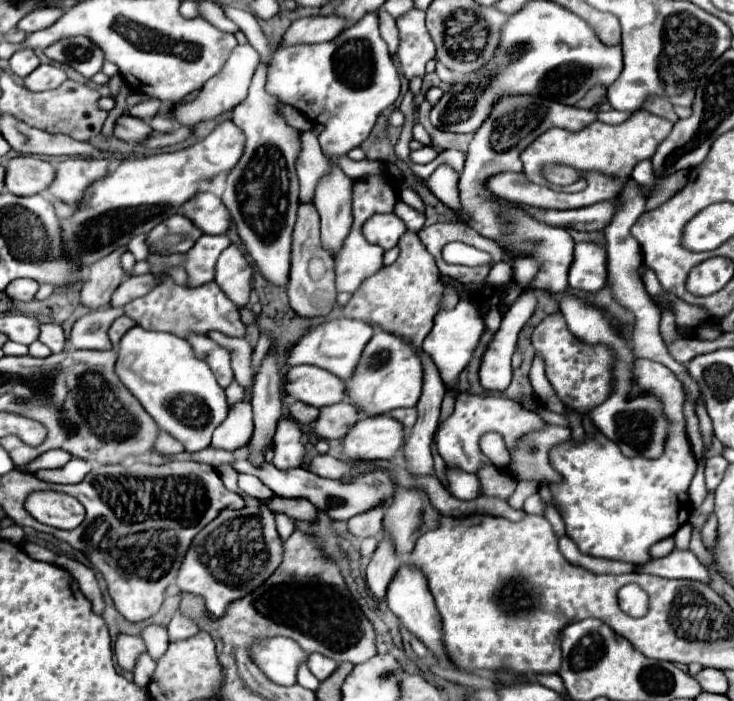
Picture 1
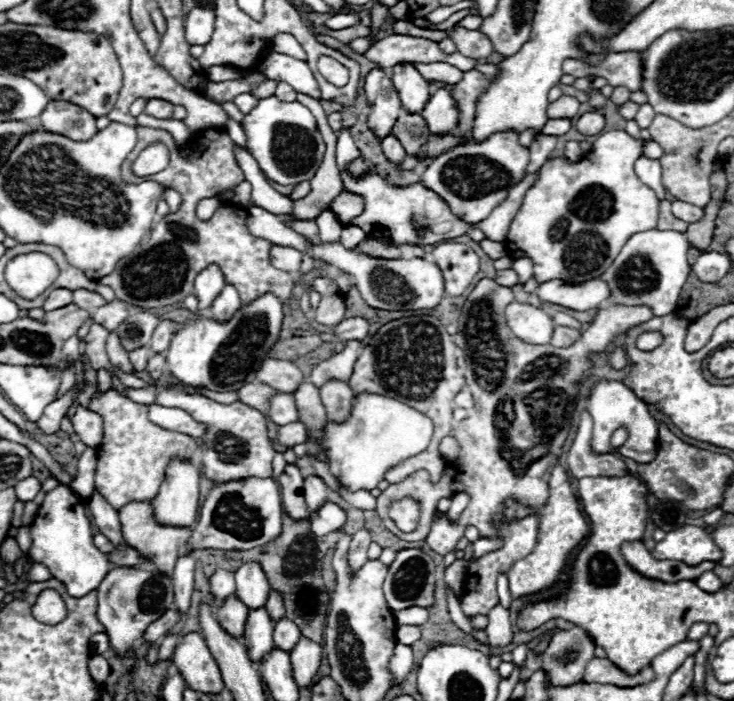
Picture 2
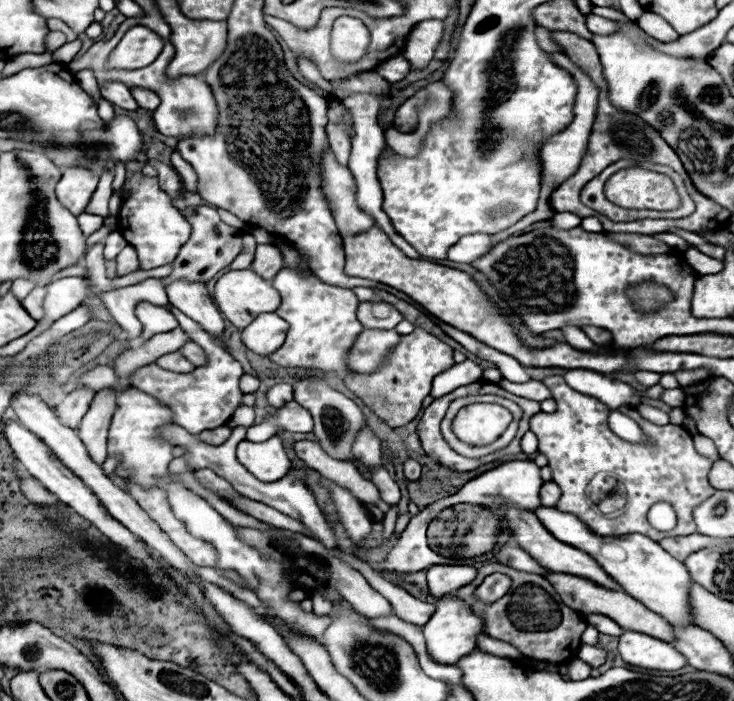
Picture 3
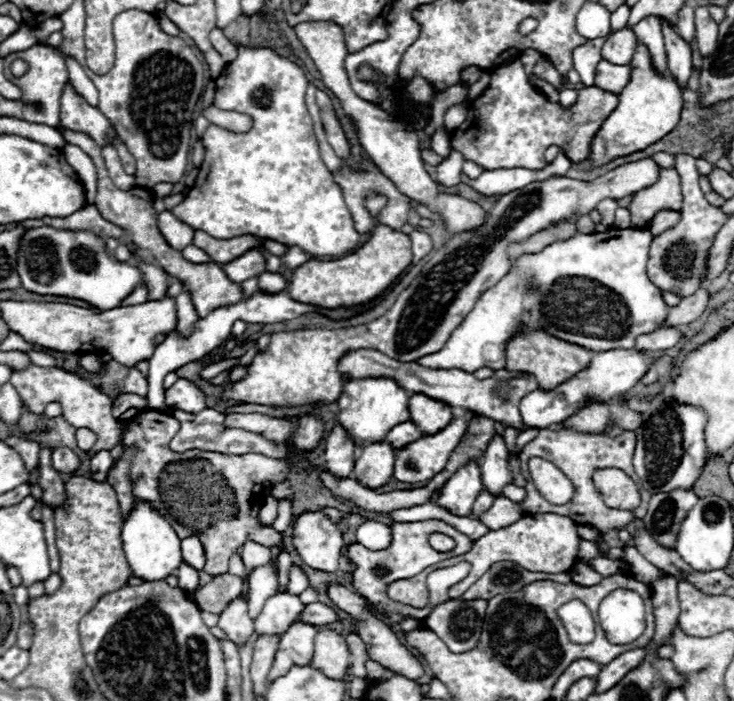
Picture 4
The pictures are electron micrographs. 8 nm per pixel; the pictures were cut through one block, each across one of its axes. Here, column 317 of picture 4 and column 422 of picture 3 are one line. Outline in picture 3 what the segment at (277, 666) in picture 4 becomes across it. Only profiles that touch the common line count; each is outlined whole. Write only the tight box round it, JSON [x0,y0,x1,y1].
[422,600,482,664]

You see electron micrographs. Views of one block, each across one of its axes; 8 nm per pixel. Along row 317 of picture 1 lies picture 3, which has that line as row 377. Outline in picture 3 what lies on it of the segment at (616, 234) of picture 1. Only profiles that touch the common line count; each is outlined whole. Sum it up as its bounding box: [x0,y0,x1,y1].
[634,370,660,388]

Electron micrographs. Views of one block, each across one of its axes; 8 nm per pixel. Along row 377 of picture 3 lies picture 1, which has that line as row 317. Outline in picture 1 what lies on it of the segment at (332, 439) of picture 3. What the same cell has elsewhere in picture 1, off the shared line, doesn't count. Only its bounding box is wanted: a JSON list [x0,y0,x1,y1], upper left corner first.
[288,202,336,318]

